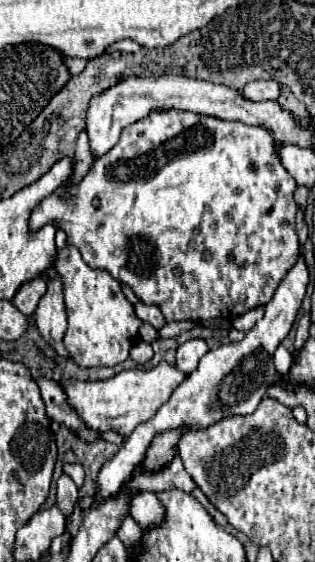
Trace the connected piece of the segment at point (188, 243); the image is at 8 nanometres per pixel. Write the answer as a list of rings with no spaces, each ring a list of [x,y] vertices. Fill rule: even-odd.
[[[155,111],[155,115],[147,115],[147,119],[141,119],[139,123],[133,123],[123,131],[119,143],[105,155],[97,157],[89,173],[83,177],[81,185],[67,183],[55,191],[55,195],[49,195],[43,199],[33,215],[31,215],[31,229],[37,231],[45,223],[55,223],[57,227],[63,227],[67,233],[69,245],[77,247],[83,255],[83,261],[89,267],[95,269],[107,269],[115,279],[129,285],[135,295],[145,305],[157,305],[167,323],[181,321],[181,319],[235,319],[249,309],[255,309],[259,305],[267,305],[271,301],[271,295],[275,293],[275,287],[281,283],[281,279],[291,269],[291,263],[299,259],[299,239],[295,233],[295,213],[297,205],[293,201],[293,193],[297,189],[295,179],[287,173],[287,169],[281,165],[281,159],[277,155],[277,145],[269,131],[263,131],[263,127],[247,127],[243,123],[231,123],[225,119],[209,117],[209,115],[195,115],[191,111]],[[93,197],[101,199],[101,205],[93,205]]]

